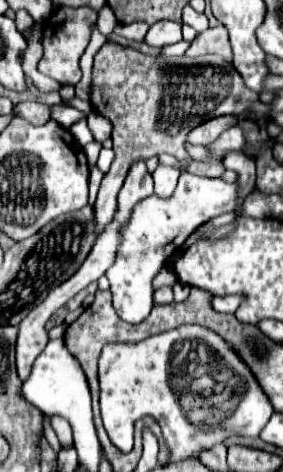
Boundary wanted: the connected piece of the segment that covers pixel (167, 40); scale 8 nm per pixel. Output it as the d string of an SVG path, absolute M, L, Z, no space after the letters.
M160 20L156 22L154 26L150 26L144 42L152 48L160 48L160 46L166 46L166 44L174 44L174 42L180 42L182 40L182 26L176 24L176 22L170 22L170 20Z

